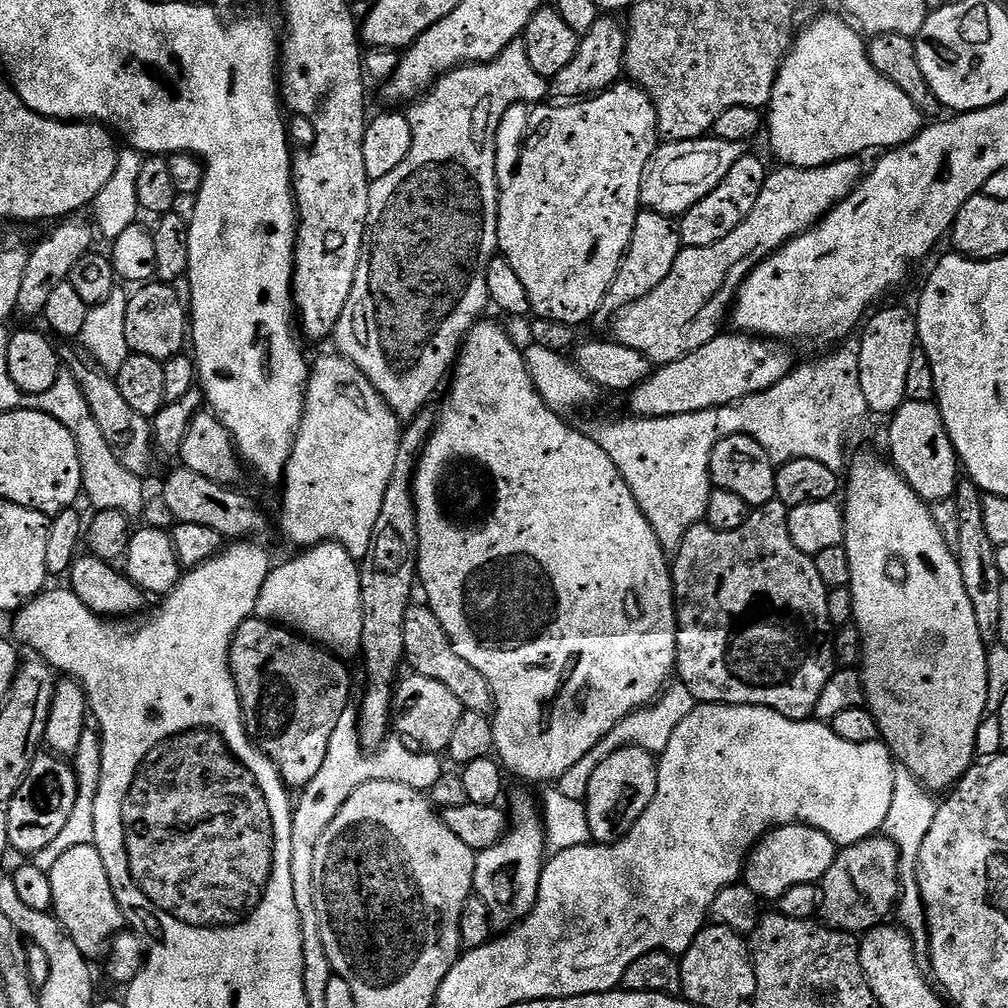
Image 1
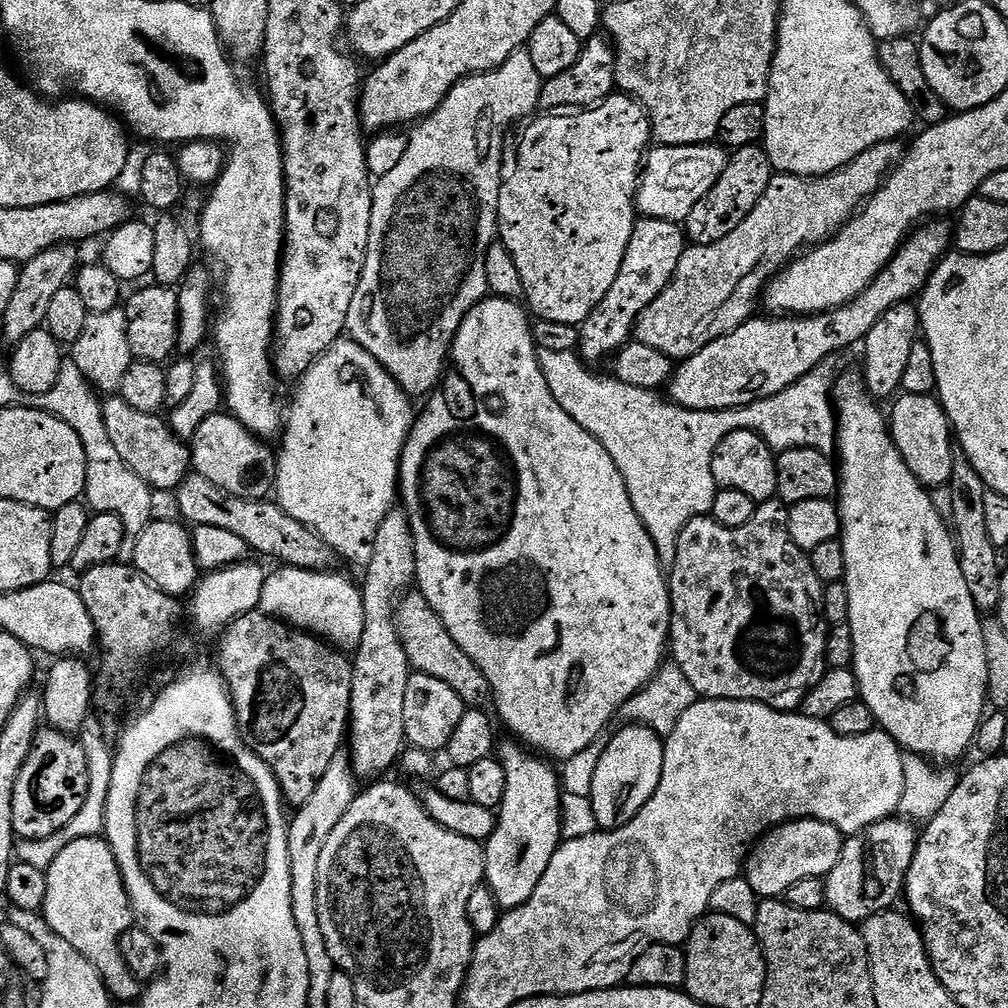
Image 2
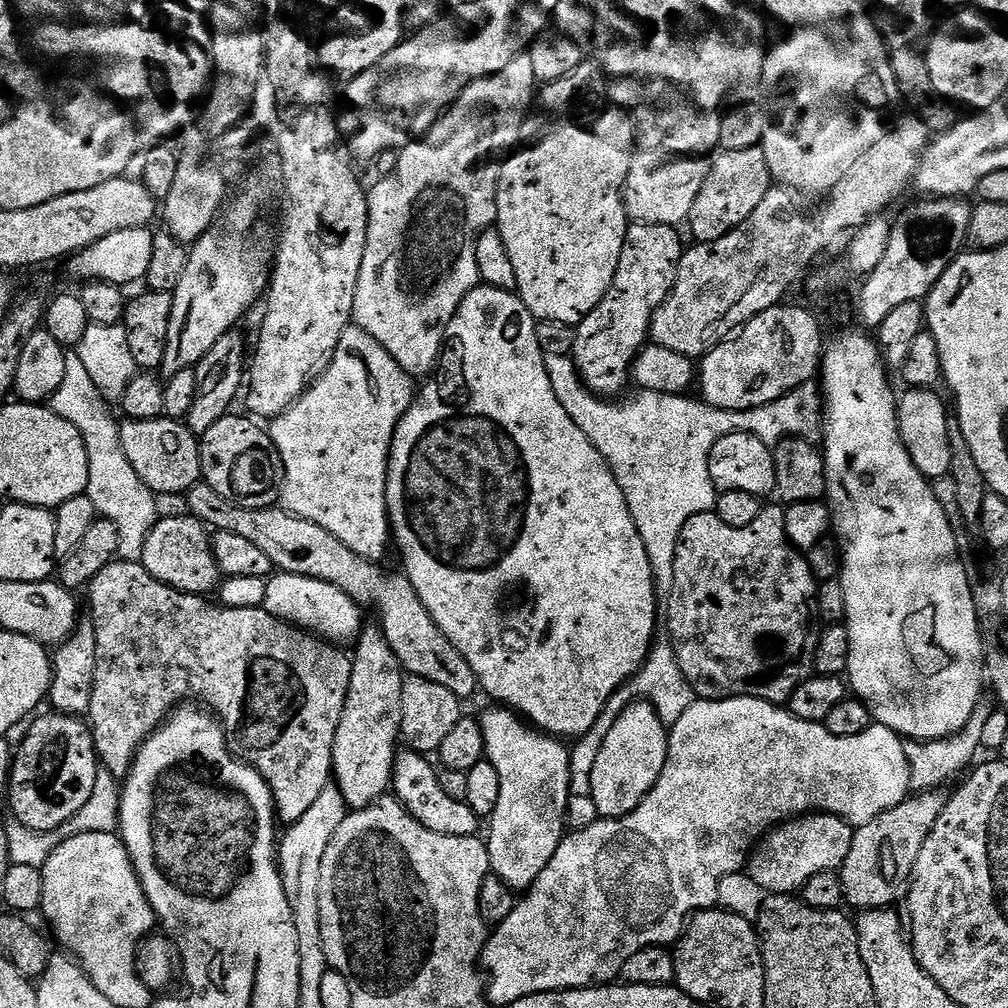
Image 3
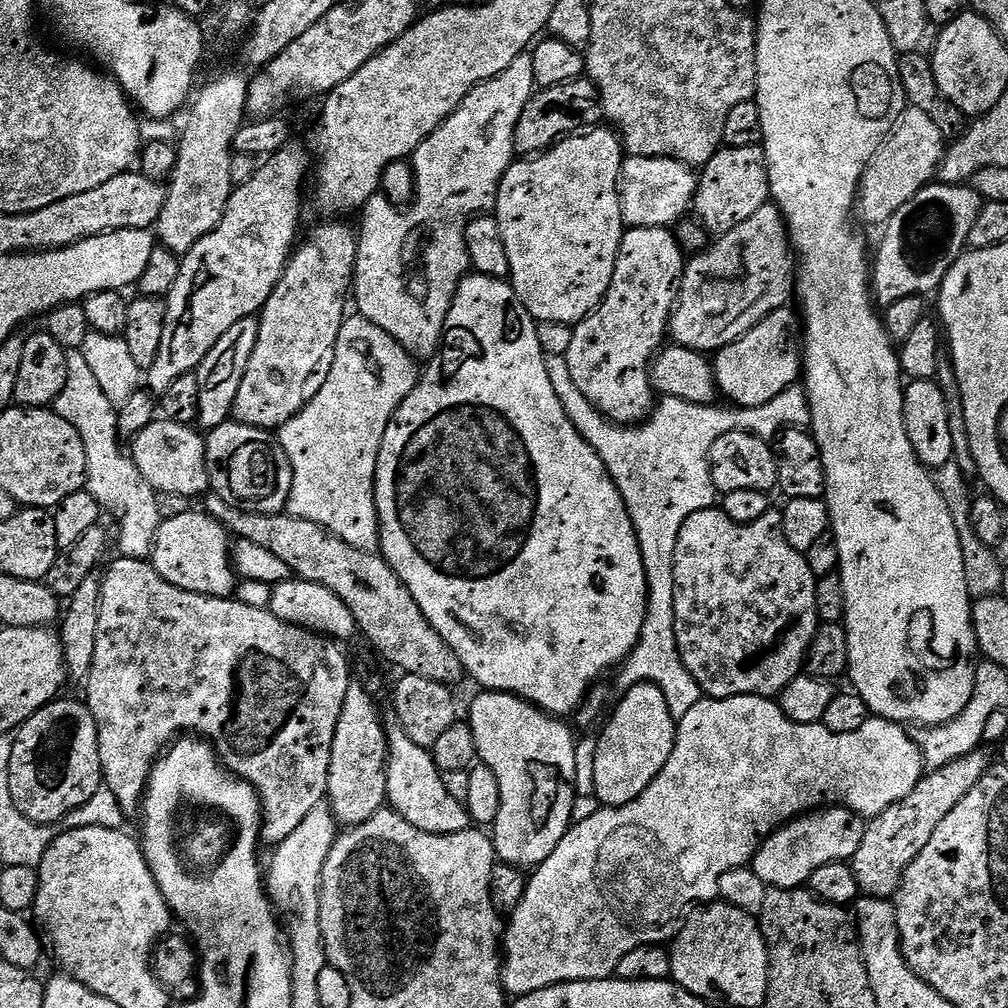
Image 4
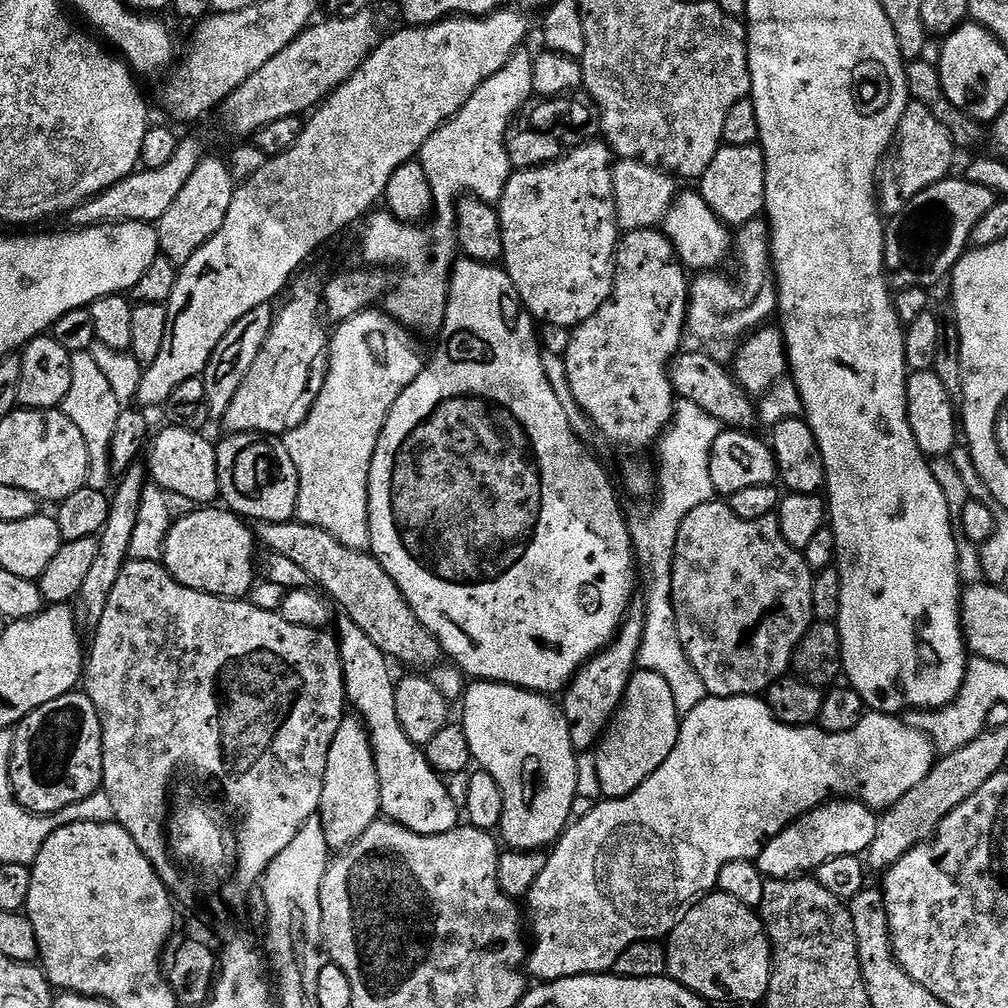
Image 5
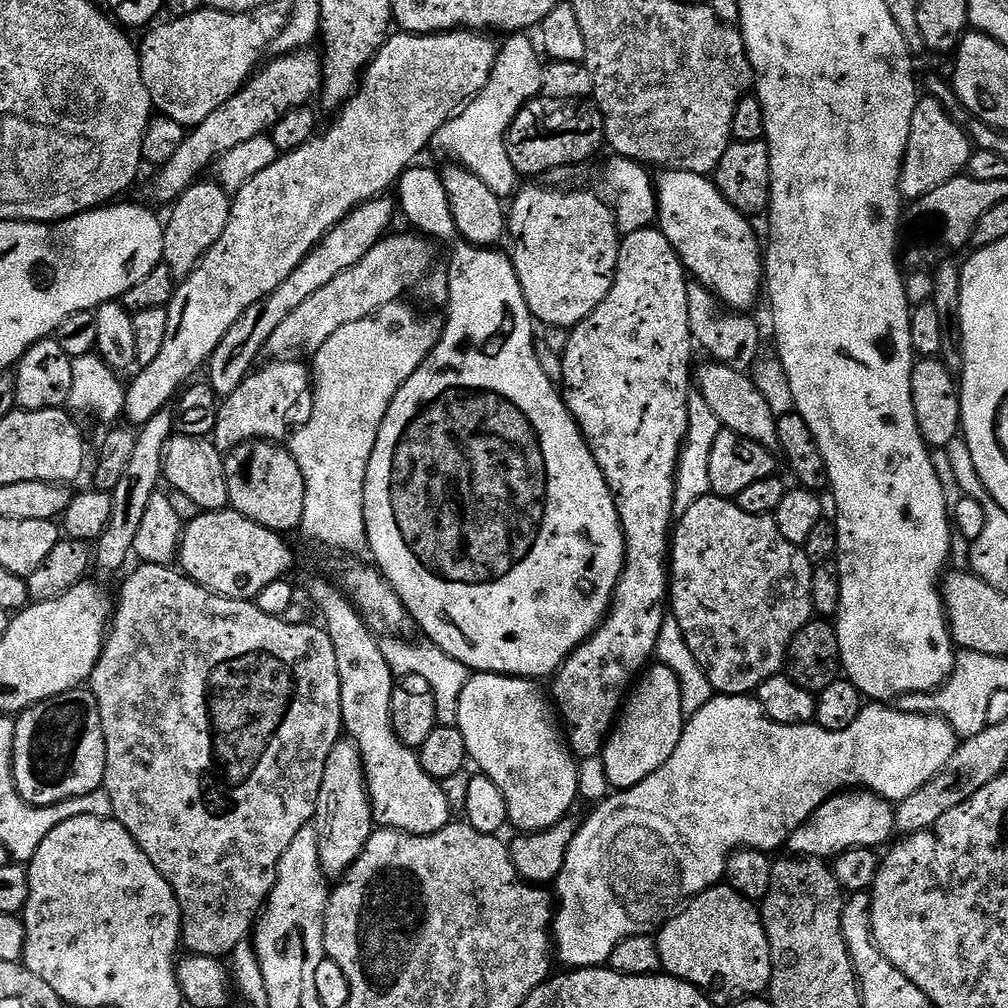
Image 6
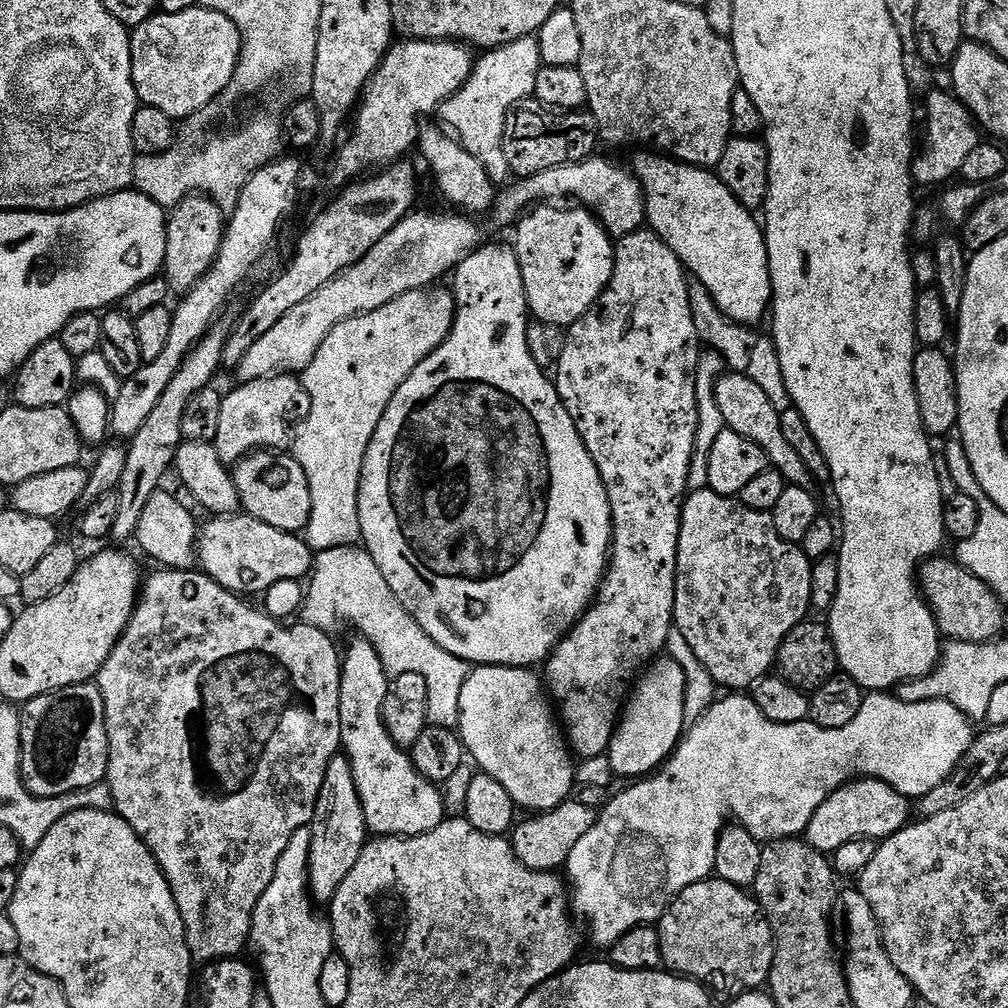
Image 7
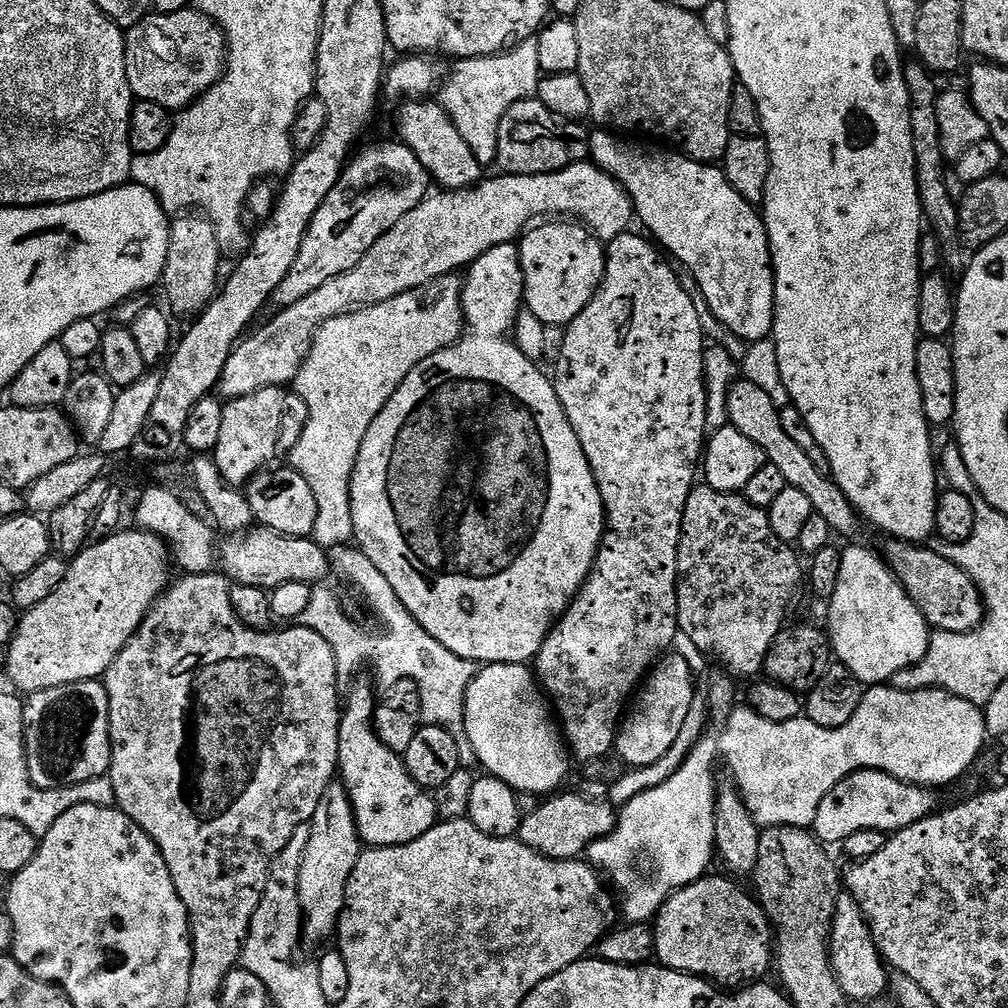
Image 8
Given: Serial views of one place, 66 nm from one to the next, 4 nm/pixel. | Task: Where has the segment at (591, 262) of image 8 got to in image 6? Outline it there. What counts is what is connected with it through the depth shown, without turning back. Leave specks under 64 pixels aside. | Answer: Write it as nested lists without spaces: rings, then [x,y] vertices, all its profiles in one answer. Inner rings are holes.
[[[524,188],[511,197],[510,207],[507,209],[508,218],[507,235],[512,236],[512,248],[510,247],[510,255],[512,257],[512,265],[516,271],[518,282],[522,286],[522,294],[528,303],[528,309],[532,311],[533,317],[540,324],[553,324],[559,328],[567,328],[569,330],[581,324],[589,314],[593,312],[606,298],[606,294],[610,294],[612,284],[616,280],[616,267],[618,266],[618,254],[620,253],[621,233],[616,227],[616,218],[611,207],[608,208],[595,196],[592,192],[559,192],[556,188]]]

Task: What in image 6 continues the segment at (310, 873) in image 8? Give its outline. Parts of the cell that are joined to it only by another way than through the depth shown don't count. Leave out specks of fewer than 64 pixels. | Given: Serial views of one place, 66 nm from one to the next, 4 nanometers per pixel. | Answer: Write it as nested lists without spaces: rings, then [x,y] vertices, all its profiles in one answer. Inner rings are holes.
[[[341,738],[334,750],[330,750],[330,758],[326,758],[326,770],[322,773],[322,790],[318,790],[314,823],[318,830],[320,870],[325,877],[339,878],[355,862],[358,854],[362,854],[374,831],[364,763],[355,740]]]

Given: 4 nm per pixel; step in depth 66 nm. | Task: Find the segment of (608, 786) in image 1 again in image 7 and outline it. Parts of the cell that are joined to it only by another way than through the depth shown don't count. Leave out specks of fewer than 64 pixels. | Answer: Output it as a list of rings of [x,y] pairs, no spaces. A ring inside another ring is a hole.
[[[657,658],[640,673],[634,687],[626,697],[612,741],[606,753],[613,773],[617,777],[644,778],[657,771],[672,755],[685,731],[684,699],[686,674],[678,662],[671,658]]]

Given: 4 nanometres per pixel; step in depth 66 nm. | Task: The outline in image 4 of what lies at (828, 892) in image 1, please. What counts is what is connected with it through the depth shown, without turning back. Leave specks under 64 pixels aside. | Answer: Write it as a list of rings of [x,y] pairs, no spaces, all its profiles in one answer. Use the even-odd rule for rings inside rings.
[[[977,750],[940,769],[925,771],[918,786],[914,786],[906,798],[882,810],[882,814],[871,817],[862,834],[862,846],[858,846],[850,861],[861,893],[881,898],[895,897],[910,862],[922,854],[926,842],[934,838],[934,830],[942,826],[946,814],[950,814],[950,810],[954,810],[954,806],[958,806],[958,802],[962,802],[978,782],[982,782],[989,767],[987,754],[984,750]]]

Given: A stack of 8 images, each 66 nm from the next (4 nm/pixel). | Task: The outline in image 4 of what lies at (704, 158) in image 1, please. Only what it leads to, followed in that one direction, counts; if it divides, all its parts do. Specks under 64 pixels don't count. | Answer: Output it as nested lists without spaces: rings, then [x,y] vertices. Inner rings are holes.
[[[628,156],[620,170],[620,205],[625,225],[666,229],[679,225],[687,210],[693,207],[697,179],[697,173],[689,165],[677,160]]]

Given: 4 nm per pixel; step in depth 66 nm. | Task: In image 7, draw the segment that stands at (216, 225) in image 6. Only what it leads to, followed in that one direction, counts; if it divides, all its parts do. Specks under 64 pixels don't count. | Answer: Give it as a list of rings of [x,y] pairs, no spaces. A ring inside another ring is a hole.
[[[199,194],[187,196],[171,209],[167,217],[166,258],[162,275],[172,294],[188,292],[214,266],[220,256],[220,247],[226,231],[226,213],[212,200]]]

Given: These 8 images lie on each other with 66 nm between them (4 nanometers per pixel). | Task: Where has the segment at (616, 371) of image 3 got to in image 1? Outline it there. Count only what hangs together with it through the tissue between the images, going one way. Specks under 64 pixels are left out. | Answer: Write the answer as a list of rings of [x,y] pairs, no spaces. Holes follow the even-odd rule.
[[[640,211],[634,222],[634,234],[630,238],[630,246],[624,252],[624,261],[620,264],[606,298],[602,298],[602,306],[594,317],[595,323],[604,324],[607,320],[609,323],[610,318],[615,317],[620,309],[650,294],[650,290],[654,290],[654,286],[658,286],[658,282],[662,282],[662,278],[670,274],[681,247],[677,225],[669,217],[657,212]]]

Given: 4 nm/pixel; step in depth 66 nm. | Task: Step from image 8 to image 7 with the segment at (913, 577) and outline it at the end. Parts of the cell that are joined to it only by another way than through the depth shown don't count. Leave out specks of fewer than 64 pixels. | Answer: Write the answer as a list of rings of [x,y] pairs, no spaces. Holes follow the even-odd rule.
[[[937,554],[924,561],[918,572],[920,591],[928,601],[928,609],[934,614],[941,637],[949,641],[987,644],[1001,635],[1004,628],[1005,605],[973,572],[969,572],[955,559],[947,560]]]

